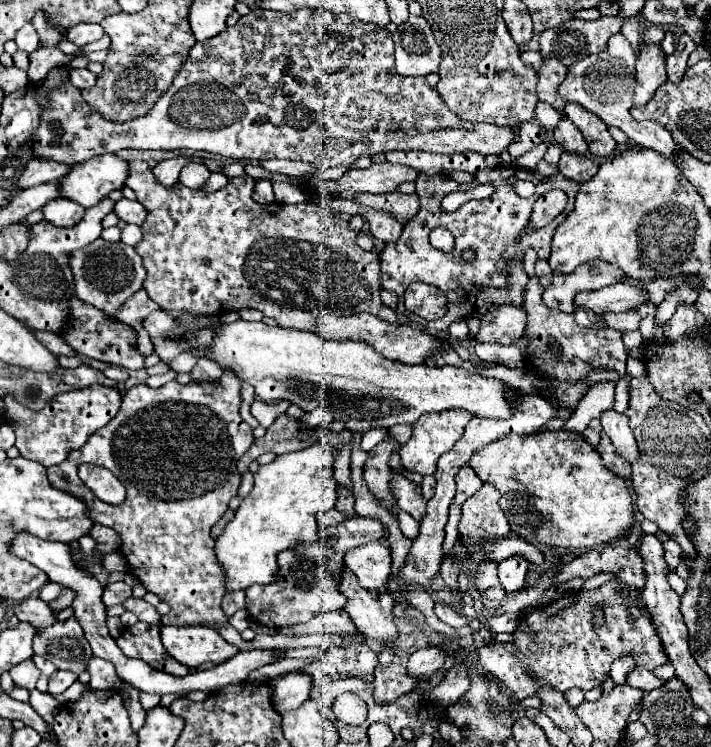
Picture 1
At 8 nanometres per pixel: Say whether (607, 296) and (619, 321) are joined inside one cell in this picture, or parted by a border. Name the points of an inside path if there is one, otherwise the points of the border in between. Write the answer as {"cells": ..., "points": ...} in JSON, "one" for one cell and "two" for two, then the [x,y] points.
{"cells":"two","points":[[604,315],[631,311],[633,308],[639,307],[640,305],[649,302]]}

